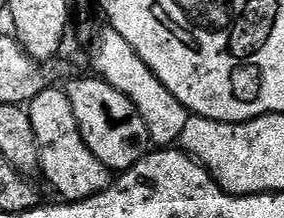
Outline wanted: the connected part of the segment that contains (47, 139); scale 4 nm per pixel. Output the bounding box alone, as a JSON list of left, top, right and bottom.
[27,87,111,202]

